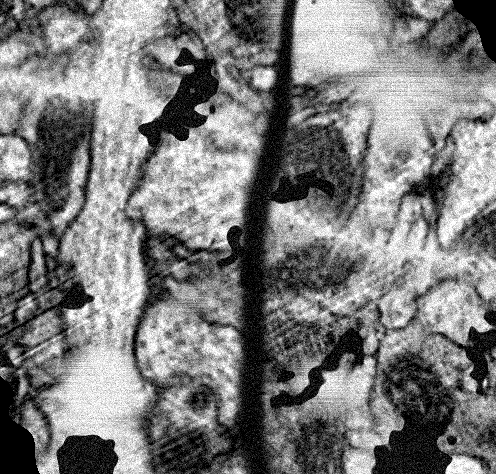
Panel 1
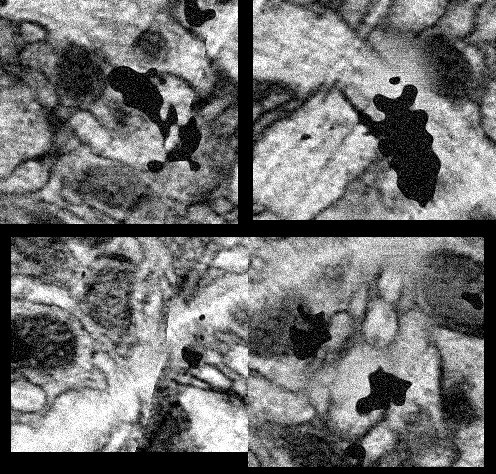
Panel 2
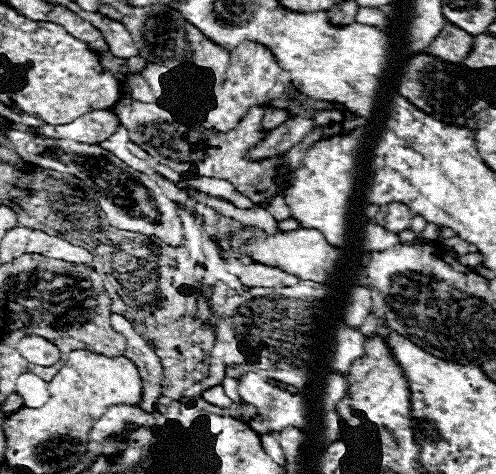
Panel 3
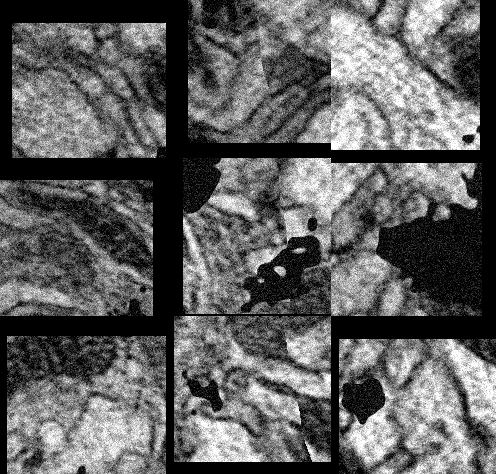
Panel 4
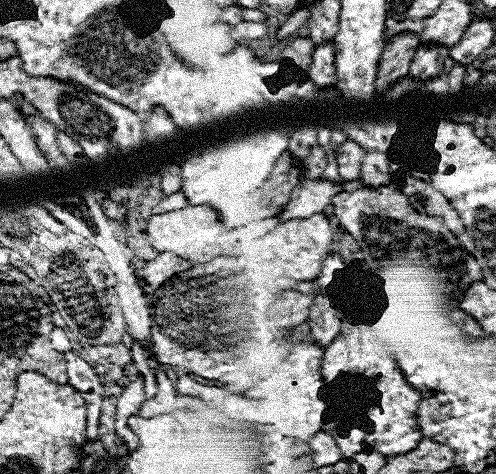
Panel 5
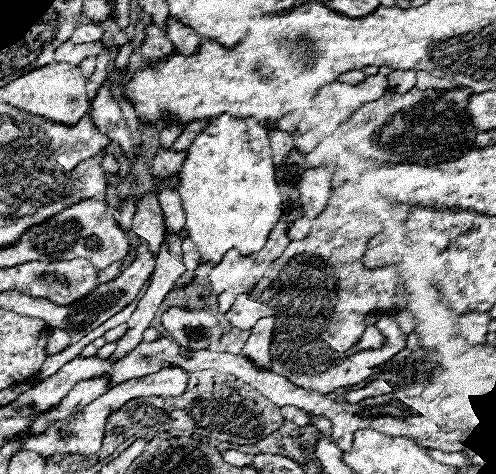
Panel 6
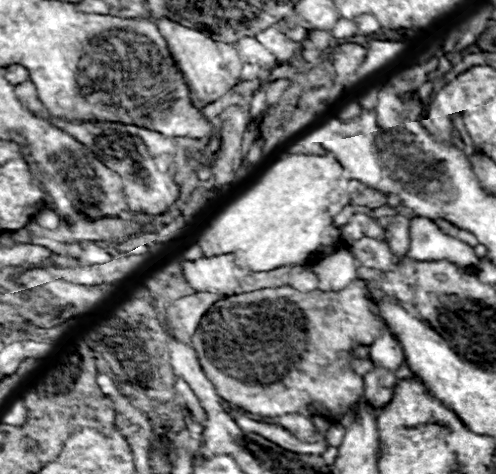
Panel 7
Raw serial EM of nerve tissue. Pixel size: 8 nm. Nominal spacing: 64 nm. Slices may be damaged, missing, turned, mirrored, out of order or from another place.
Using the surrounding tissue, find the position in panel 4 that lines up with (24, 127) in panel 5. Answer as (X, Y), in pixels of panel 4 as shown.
(113, 99)

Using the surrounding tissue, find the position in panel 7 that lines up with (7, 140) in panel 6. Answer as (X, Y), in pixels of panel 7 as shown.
(133, 30)

